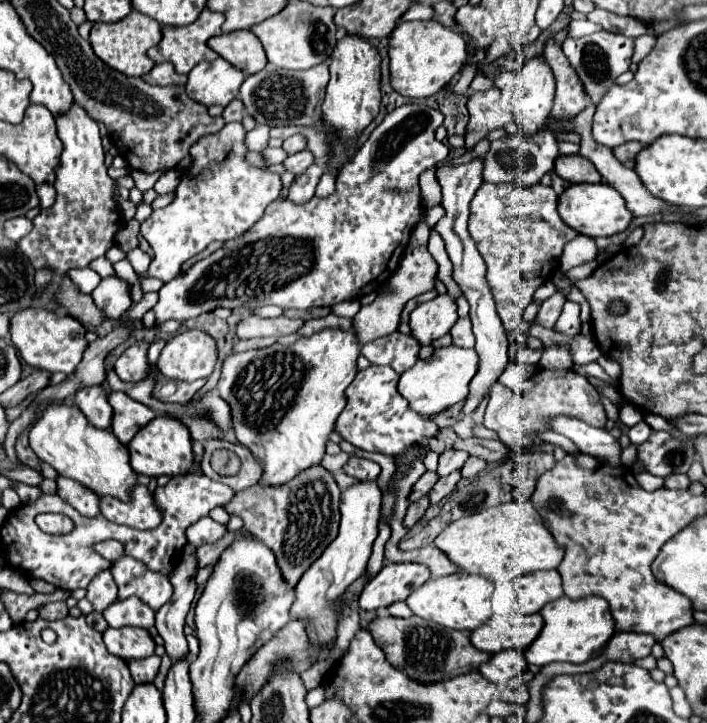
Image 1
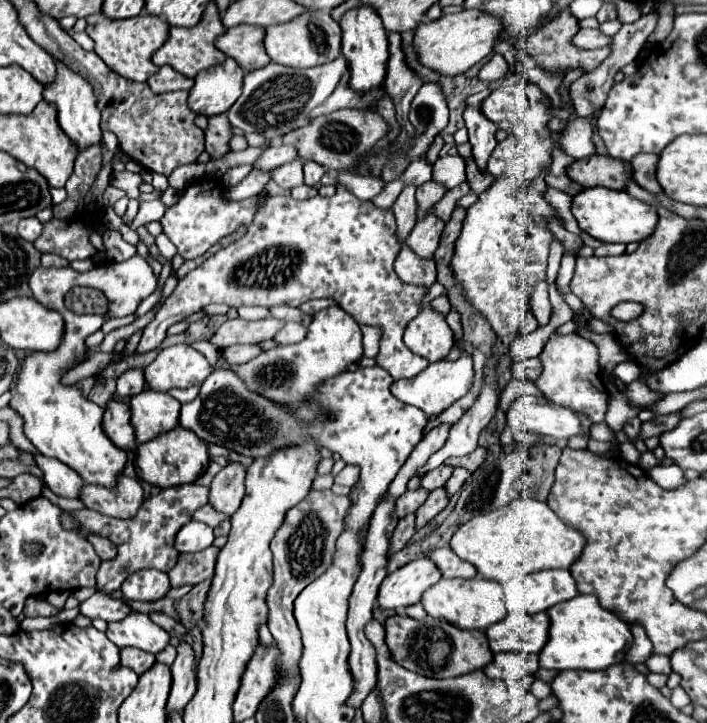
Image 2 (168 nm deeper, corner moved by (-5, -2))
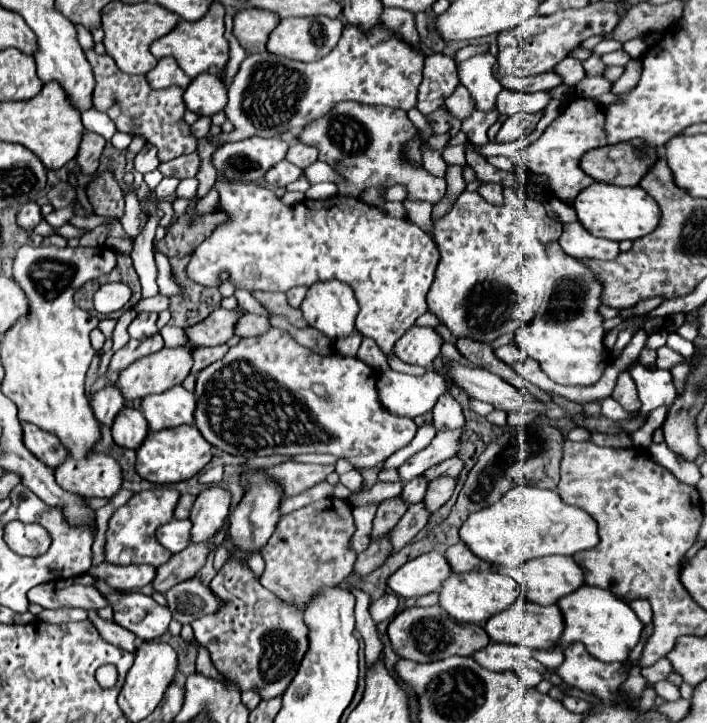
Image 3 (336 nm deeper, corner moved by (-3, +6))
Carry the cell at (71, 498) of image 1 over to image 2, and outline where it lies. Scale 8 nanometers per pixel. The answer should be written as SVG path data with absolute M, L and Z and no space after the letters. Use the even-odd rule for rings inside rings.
M41 454L35 456L39 468L45 474L45 484L57 494L57 496L65 496L65 498L79 498L79 488L83 488L83 480L63 462L53 460L53 458L45 458Z

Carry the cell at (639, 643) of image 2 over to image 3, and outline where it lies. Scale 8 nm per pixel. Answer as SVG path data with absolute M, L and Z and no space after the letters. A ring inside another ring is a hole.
M638 599L630 603L630 607L635 612L637 617L647 625L652 622L653 613L651 605L647 600Z

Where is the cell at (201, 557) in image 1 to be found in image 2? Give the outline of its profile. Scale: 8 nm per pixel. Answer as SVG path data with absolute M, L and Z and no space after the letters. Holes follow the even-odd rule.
M209 546L195 554L181 554L175 568L169 570L171 586L177 588L183 584L199 584L207 578L213 578L217 554L219 554L217 546Z

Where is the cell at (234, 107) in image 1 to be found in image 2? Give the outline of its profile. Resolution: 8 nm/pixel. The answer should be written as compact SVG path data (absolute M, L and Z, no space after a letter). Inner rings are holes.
M219 114L209 118L209 128L205 130L205 150L211 160L219 160L231 152L229 142L233 138L233 124L229 124L227 114Z

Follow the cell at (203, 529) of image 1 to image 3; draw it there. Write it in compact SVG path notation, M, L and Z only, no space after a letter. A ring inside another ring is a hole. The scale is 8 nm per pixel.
M171 520L157 528L157 542L165 546L169 552L181 552L189 546L189 520Z

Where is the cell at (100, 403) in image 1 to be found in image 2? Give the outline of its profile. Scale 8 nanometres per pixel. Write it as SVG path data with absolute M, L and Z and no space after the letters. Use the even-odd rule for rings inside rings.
M109 400L105 404L105 414L103 414L103 430L105 434L123 450L133 450L135 448L135 434L133 426L129 424L129 406L125 402Z

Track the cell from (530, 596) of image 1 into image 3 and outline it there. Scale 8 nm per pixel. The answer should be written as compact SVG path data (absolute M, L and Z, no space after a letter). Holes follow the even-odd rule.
M543 556L521 566L525 576L525 596L541 606L555 604L563 596L583 586L583 570L573 556Z

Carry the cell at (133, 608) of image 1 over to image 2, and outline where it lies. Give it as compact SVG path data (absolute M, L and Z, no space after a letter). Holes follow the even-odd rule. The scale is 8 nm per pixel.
M95 592L91 598L81 602L79 610L81 610L81 614L85 614L89 618L101 618L105 622L119 622L133 612L129 608L129 604L125 604L123 600L117 600L113 596L105 596L99 592Z

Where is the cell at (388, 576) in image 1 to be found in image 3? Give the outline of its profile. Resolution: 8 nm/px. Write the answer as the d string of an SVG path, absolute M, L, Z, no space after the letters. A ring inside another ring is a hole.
M427 552L403 564L393 576L389 576L387 586L399 596L419 598L437 592L449 574L451 566L441 552Z

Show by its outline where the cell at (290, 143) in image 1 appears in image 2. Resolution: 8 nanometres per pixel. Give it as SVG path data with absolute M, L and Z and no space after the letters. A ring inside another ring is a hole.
M281 144L281 146L271 146L271 148L265 148L265 152L263 152L263 156L257 160L255 168L273 170L273 168L277 168L277 166L281 166L281 164L287 164L287 162L295 160L295 158L299 158L299 154L295 152L295 148L285 146L285 144Z

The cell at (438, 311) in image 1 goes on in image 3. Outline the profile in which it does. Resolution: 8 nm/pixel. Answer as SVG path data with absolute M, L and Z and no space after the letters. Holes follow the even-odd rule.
M413 326L395 344L395 356L405 364L431 366L441 352L443 338L429 326Z

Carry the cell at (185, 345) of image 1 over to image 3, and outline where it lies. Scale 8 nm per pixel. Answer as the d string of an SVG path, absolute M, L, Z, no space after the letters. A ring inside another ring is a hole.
M183 346L181 348L161 348L159 352L155 352L151 356L145 356L141 360L133 362L129 368L125 368L119 374L115 386L121 392L125 402L143 400L149 394L159 394L159 392L165 392L165 390L181 384L185 380L185 376L189 374L191 366L193 366L193 356L187 348L183 348Z

